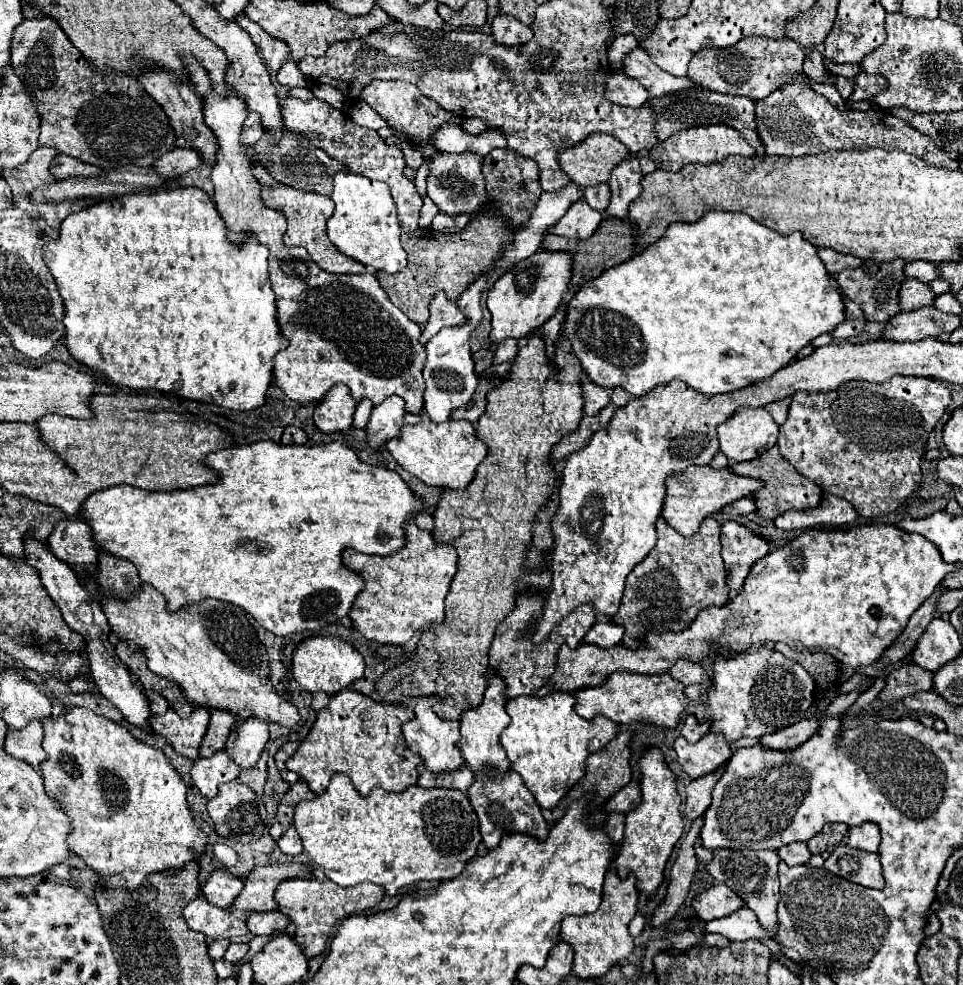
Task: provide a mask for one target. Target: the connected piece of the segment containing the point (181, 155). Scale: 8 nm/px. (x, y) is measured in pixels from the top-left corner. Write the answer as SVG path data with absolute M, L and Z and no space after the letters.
M175 148L171 150L169 154L163 154L155 164L153 164L153 170L165 178L165 180L171 180L171 178L179 178L181 174L189 172L191 168L197 168L201 164L201 158L197 156L195 150L185 150L185 148Z

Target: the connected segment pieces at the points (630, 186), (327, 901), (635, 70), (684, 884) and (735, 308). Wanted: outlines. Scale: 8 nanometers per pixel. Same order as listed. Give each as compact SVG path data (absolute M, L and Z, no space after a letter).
M635 156L621 162L621 166L613 170L609 188L611 188L611 204L605 210L605 214L613 218L627 218L629 204L641 194L641 166Z
M313 876L287 878L275 890L275 902L279 906L279 912L283 912L289 918L289 922L295 924L293 938L297 938L295 942L307 958L313 958L325 950L327 940L337 924L341 924L353 912L363 912L367 908L373 908L377 902L381 902L383 896L385 896L385 890L377 884L371 884L371 882L361 882L357 886L341 888L329 880L319 882Z
M635 48L631 54L625 56L623 74L637 80L649 92L649 96L663 96L681 88L697 86L689 78L675 78L663 72L659 66L651 62L651 58L641 48Z
M697 818L693 822L691 830L687 832L685 840L681 842L679 856L677 856L673 868L671 868L667 898L663 900L663 904L651 916L653 926L667 924L677 914L677 910L683 906L683 902L689 894L689 886L691 886L691 882L695 878L695 870L697 870L697 858L695 858L695 852L693 852L693 844L695 844L701 828L703 828L703 820Z
M709 212L695 224L675 222L673 226L667 228L667 232L663 234L661 240L647 246L641 254L633 256L625 264L605 270L599 278L587 282L587 286L581 286L581 290L567 304L567 320L563 324L563 334L573 344L573 352L581 360L581 366L587 372L587 376L603 388L619 386L633 396L643 396L659 384L669 384L673 380L681 380L701 394L717 396L717 394L735 392L745 386L757 384L765 378L771 378L777 370L781 370L783 366L793 362L793 358L797 356L797 352L803 346L811 344L821 334L831 334L841 322L845 322L845 302L843 302L841 288L837 286L835 278L825 270L821 258L817 256L817 248L813 248L811 242L805 240L803 234L793 232L789 236L781 236L745 214Z

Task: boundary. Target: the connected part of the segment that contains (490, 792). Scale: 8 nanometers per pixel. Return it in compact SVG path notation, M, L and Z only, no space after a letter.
M487 768L483 774L475 776L475 782L469 786L467 796L479 818L479 832L487 848L495 848L499 844L499 838L503 838L509 832L525 832L539 840L543 840L549 832L549 824L545 822L539 804L535 802L533 794L525 788L521 776L513 770L501 774Z

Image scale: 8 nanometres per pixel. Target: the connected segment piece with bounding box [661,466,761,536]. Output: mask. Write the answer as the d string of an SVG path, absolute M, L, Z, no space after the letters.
M689 466L681 474L673 474L665 480L665 504L661 516L681 534L693 536L699 530L699 524L705 516L717 514L729 502L735 502L743 496L751 496L753 490L761 488L761 482L745 476L733 474L729 468L713 470L709 466Z

